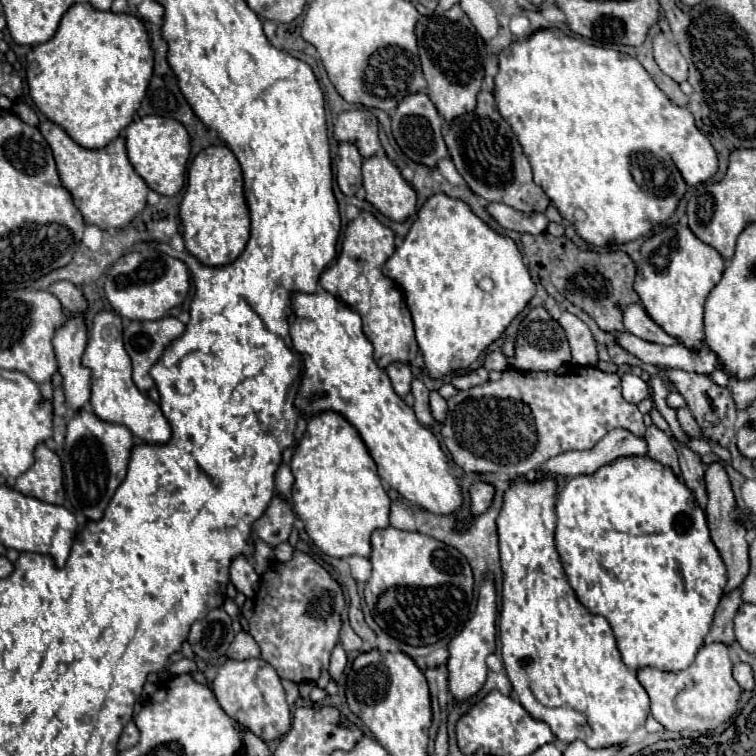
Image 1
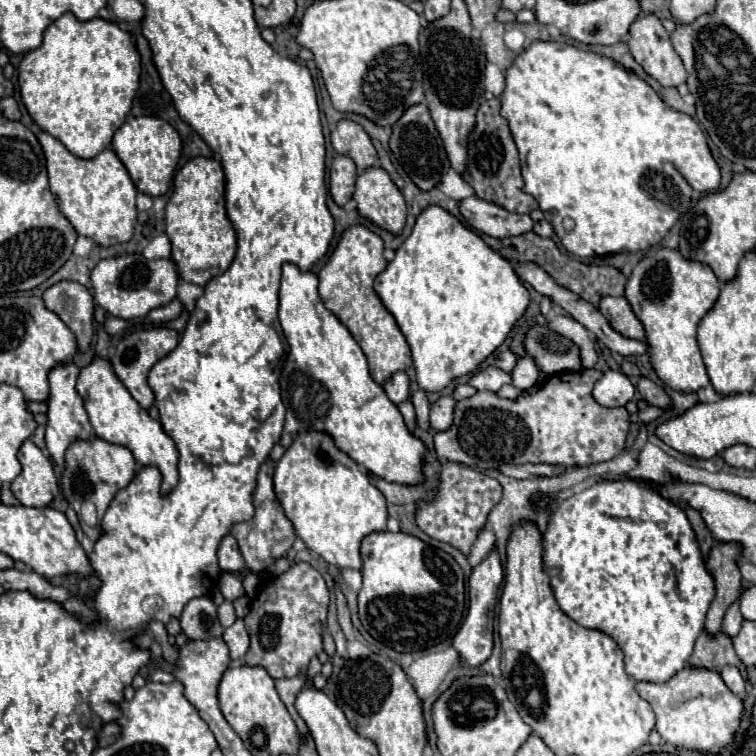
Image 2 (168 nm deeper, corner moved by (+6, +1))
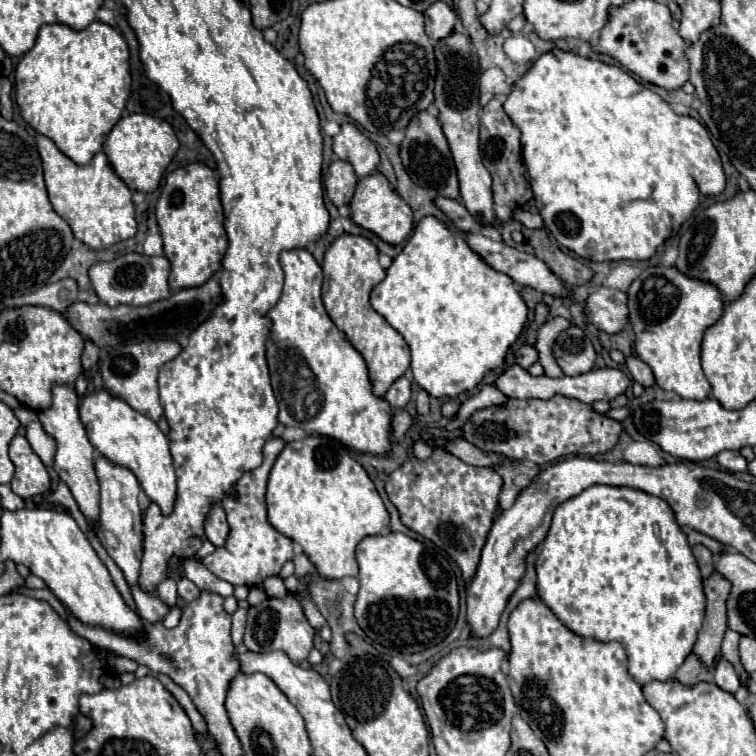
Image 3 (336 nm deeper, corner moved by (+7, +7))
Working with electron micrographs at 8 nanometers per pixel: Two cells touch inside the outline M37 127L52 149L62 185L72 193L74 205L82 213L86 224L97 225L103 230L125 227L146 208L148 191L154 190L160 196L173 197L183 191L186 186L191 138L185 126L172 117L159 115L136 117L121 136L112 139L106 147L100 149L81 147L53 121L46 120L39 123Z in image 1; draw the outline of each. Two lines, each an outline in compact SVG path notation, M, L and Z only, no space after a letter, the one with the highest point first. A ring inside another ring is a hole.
M146 115L136 117L126 127L122 136L126 139L127 155L134 170L148 184L149 189L160 196L177 196L186 186L188 155L191 138L185 126L172 117Z
M46 120L43 123L39 123L37 127L40 133L42 133L42 136L46 138L50 149L52 149L62 185L72 193L74 205L82 213L86 224L97 225L103 230L119 229L125 227L127 224L131 224L132 220L137 217L137 214L140 214L146 208L146 196L151 189L149 189L146 181L136 173L134 167L130 164L124 136L121 135L112 139L106 147L86 149L86 147L81 147L78 143L75 143L72 137L62 127L53 123L53 121Z

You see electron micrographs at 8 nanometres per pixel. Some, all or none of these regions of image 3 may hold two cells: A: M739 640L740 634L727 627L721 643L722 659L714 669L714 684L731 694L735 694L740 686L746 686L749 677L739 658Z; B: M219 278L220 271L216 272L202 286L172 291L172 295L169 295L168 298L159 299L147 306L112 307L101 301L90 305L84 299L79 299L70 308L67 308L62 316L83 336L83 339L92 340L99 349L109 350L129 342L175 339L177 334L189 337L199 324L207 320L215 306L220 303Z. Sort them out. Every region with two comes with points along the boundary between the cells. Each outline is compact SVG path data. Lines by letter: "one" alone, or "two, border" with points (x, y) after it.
A: two, border (722, 659), (726, 659), (732, 665), (741, 685)
B: one

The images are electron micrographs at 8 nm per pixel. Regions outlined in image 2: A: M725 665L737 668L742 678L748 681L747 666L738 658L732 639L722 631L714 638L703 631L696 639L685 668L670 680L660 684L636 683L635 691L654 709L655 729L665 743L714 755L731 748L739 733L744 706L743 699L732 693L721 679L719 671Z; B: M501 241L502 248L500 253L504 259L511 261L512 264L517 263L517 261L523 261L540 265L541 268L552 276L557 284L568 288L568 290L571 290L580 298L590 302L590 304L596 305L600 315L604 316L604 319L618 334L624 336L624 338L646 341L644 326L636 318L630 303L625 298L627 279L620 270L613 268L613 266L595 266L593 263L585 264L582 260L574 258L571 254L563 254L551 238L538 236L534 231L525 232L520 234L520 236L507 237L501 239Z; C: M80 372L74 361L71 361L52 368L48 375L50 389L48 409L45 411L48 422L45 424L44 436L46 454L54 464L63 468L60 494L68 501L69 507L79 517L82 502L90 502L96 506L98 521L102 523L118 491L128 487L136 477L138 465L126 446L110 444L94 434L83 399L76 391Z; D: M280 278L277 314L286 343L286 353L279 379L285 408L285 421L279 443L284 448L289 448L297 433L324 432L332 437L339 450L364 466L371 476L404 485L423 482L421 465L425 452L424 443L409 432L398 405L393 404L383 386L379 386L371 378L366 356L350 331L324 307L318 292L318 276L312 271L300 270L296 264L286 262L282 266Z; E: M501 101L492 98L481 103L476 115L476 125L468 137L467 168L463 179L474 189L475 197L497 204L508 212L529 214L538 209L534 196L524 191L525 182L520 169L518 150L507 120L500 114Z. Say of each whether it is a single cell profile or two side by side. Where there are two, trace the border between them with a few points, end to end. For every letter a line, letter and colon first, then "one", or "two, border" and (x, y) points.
A: two, border (687, 665), (694, 669), (718, 672)
B: two, border (624, 297), (622, 295), (604, 295), (597, 302), (597, 305)
C: two, border (94, 434), (90, 439), (76, 439), (67, 448), (64, 455), (64, 467)
D: one
E: one

